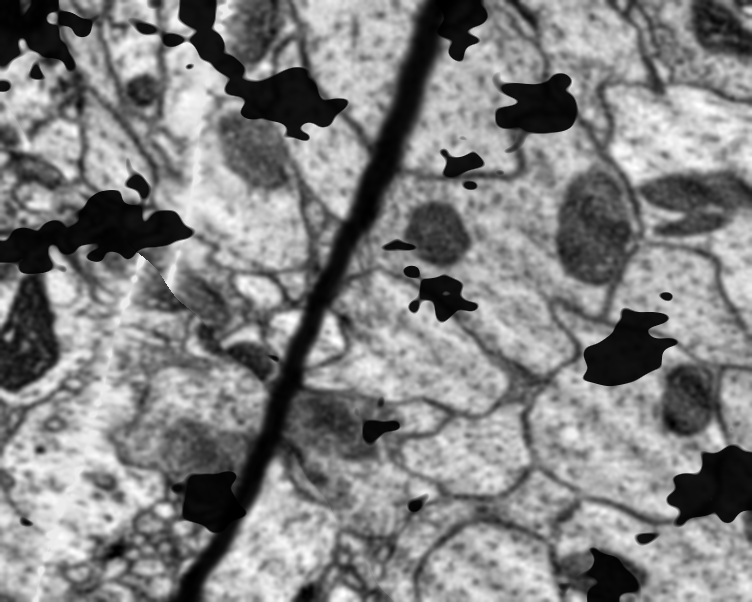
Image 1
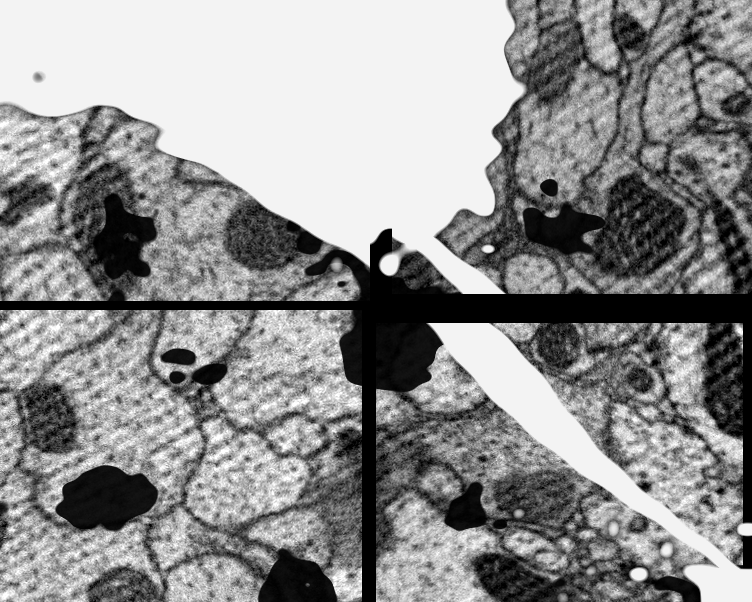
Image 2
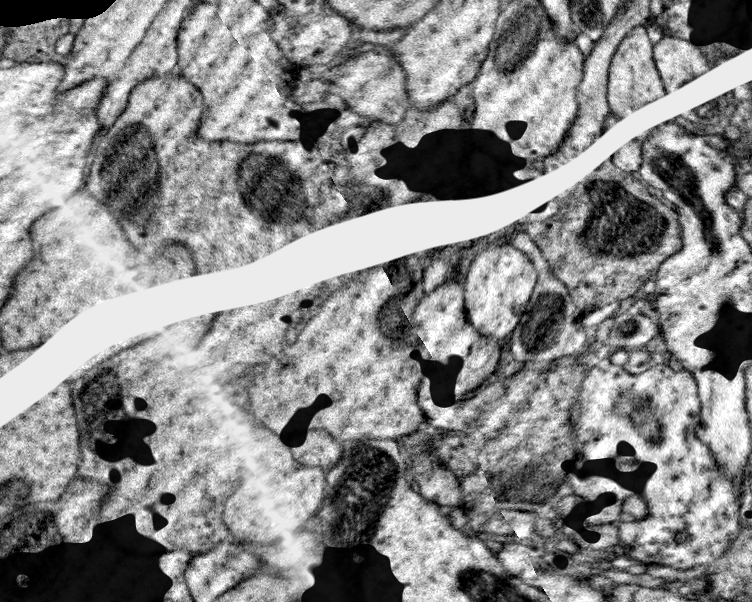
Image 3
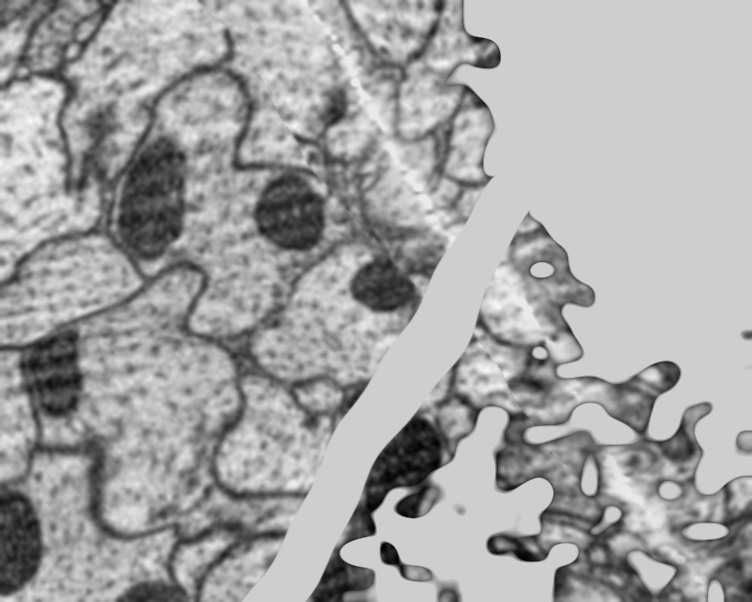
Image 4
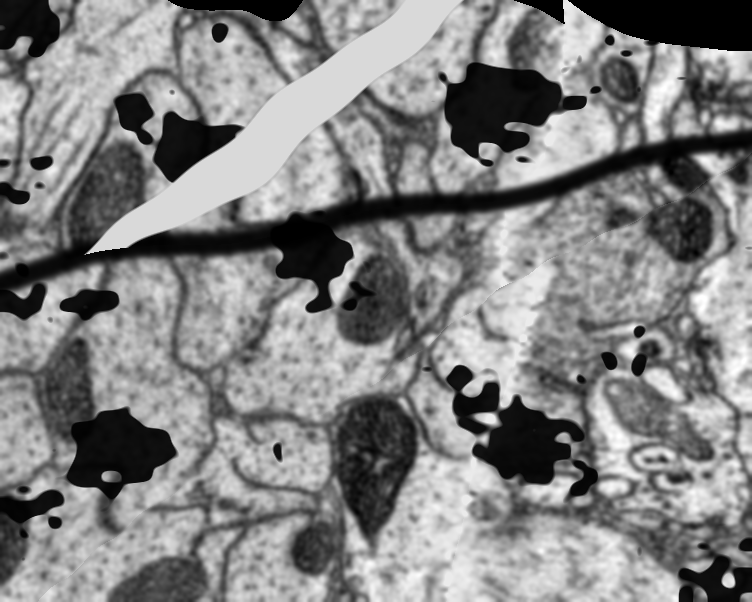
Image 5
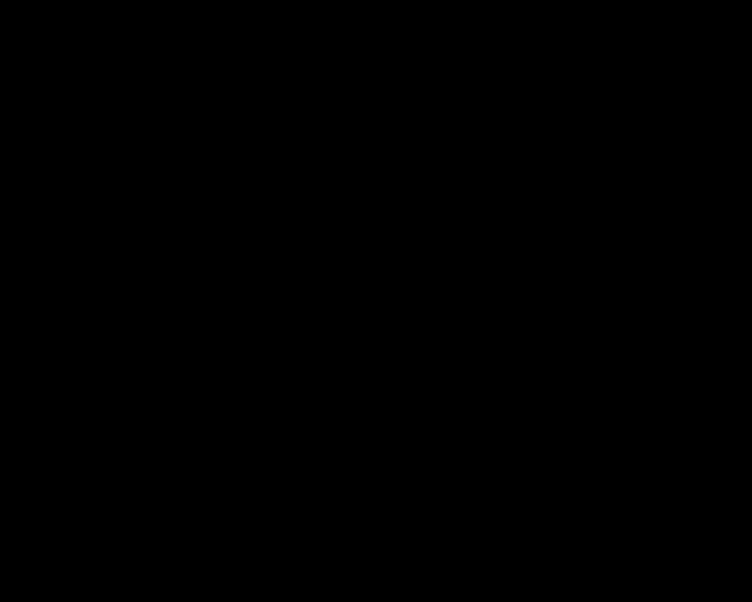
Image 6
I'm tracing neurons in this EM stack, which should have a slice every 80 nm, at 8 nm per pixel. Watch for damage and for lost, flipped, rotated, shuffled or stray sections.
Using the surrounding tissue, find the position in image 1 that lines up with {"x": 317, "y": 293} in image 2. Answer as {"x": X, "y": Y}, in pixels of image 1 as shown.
{"x": 402, "y": 284}

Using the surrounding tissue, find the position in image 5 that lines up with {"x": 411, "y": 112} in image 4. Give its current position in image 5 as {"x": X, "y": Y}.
{"x": 445, "y": 181}

